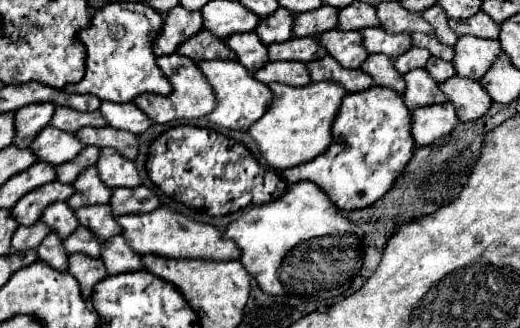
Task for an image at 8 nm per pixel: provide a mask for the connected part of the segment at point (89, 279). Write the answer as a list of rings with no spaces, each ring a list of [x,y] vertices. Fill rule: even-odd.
[[[72,254],[68,258],[68,272],[80,282],[84,300],[90,300],[94,284],[108,276],[106,268],[104,268],[104,262],[100,258],[94,260],[94,258],[84,256],[84,254]]]

